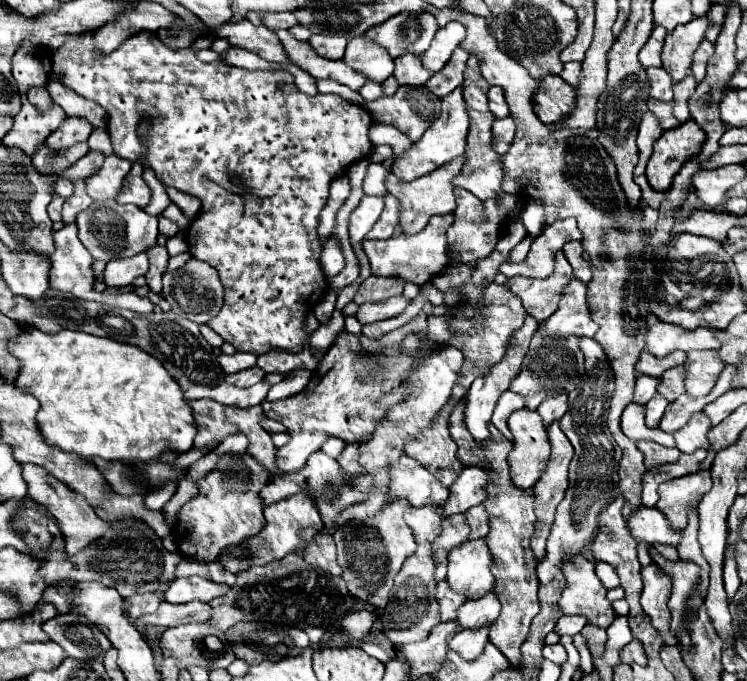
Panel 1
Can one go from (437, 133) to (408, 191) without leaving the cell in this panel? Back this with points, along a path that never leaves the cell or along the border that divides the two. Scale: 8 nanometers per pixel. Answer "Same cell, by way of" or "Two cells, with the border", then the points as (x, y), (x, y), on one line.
Two cells, with the border (391, 171), (400, 180), (409, 182), (437, 170), (440, 166), (446, 165), (446, 162), (451, 162), (456, 158)

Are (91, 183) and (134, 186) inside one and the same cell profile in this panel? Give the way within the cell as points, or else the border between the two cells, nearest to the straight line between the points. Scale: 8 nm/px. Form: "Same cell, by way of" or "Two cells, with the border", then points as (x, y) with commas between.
Two cells, with the border (115, 200), (117, 195), (123, 190), (123, 183), (131, 170), (132, 163)

